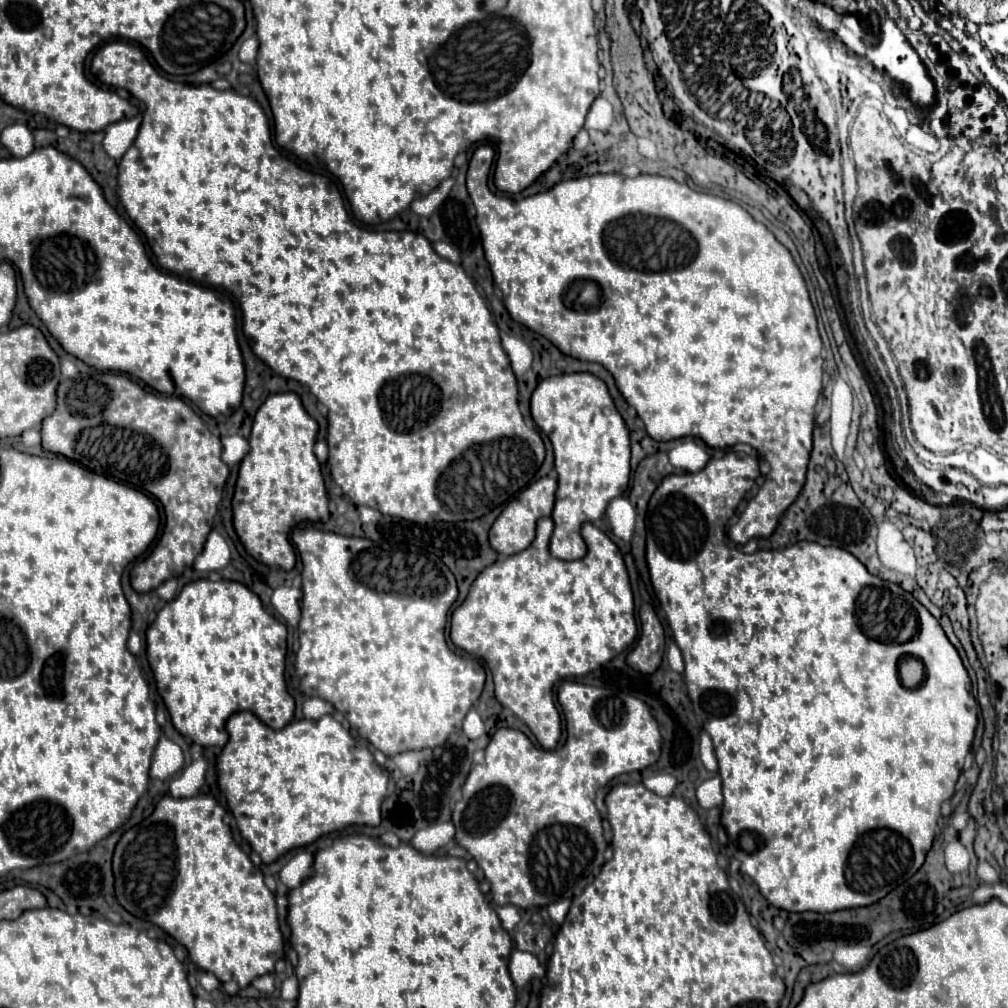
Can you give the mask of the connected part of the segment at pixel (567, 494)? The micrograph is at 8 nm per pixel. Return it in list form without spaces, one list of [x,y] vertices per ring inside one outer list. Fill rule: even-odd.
[[[570,373],[550,377],[538,383],[530,399],[534,423],[550,437],[554,447],[554,469],[558,473],[558,491],[554,505],[554,533],[550,539],[550,553],[558,559],[582,559],[586,555],[586,543],[580,535],[580,527],[586,521],[598,521],[608,503],[628,489],[630,481],[630,431],[614,407],[608,387],[592,373]]]

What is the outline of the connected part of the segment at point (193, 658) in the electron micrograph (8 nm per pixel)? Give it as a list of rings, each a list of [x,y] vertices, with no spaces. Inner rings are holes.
[[[198,579],[168,601],[156,621],[146,631],[148,663],[154,671],[158,693],[162,695],[174,727],[202,747],[224,747],[228,743],[226,721],[238,711],[252,711],[272,729],[286,727],[294,717],[294,697],[286,689],[286,627],[268,615],[260,597],[234,581]]]

